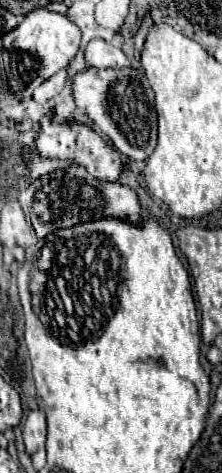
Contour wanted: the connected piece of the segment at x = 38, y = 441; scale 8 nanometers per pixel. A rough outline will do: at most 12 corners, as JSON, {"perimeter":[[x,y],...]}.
{"perimeter":[[30,410],[22,436],[28,454],[46,442],[46,416]]}

